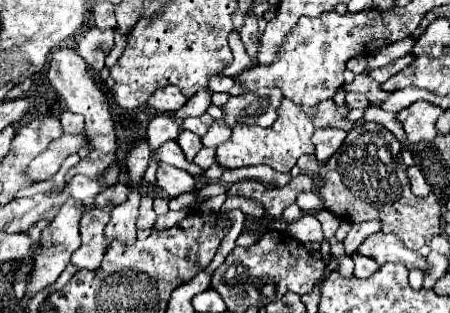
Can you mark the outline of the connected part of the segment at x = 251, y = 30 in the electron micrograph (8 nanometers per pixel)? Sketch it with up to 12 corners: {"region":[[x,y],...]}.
{"region":[[246,16],[240,38],[252,60],[258,56],[258,22],[256,16]]}

